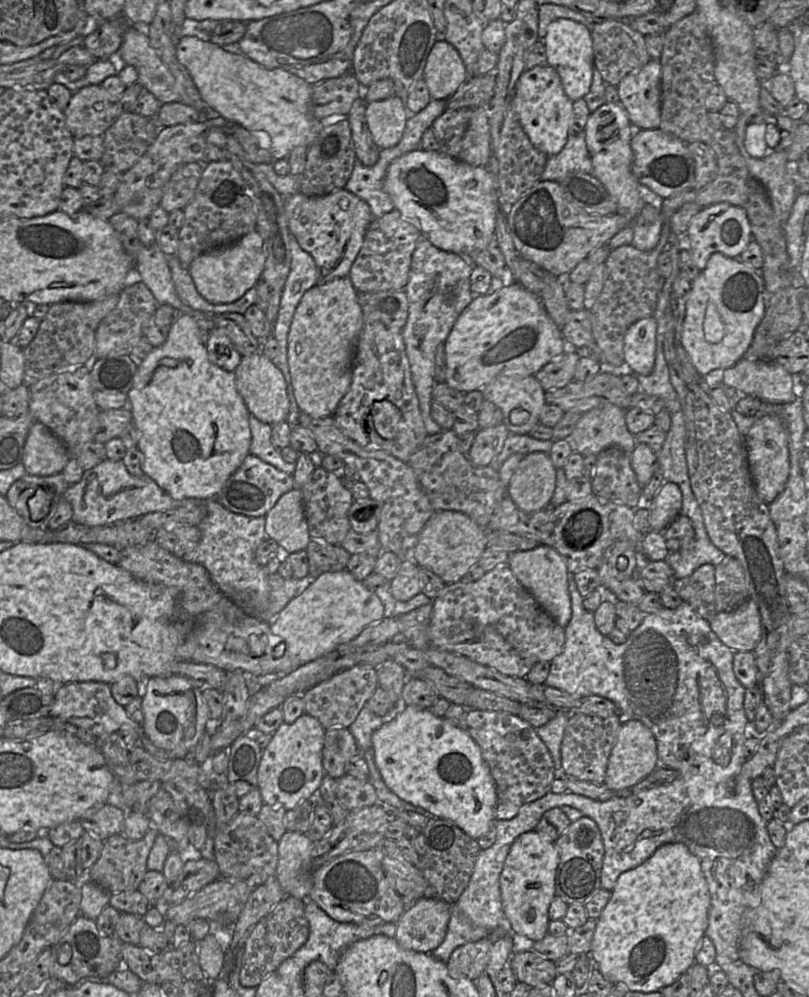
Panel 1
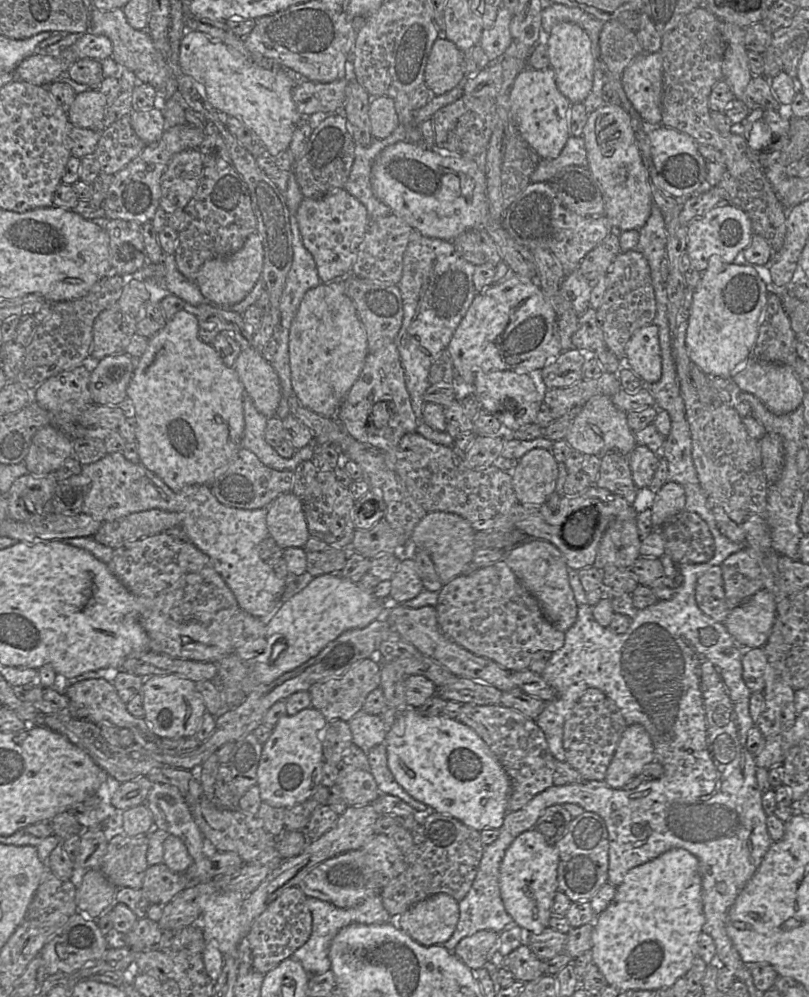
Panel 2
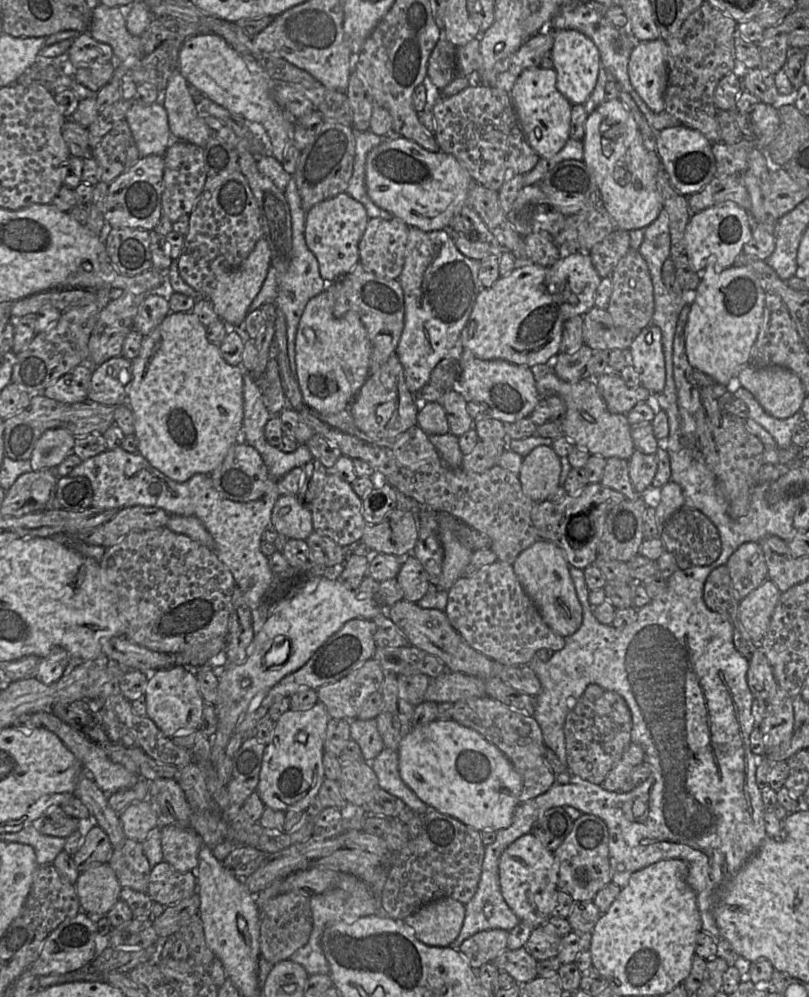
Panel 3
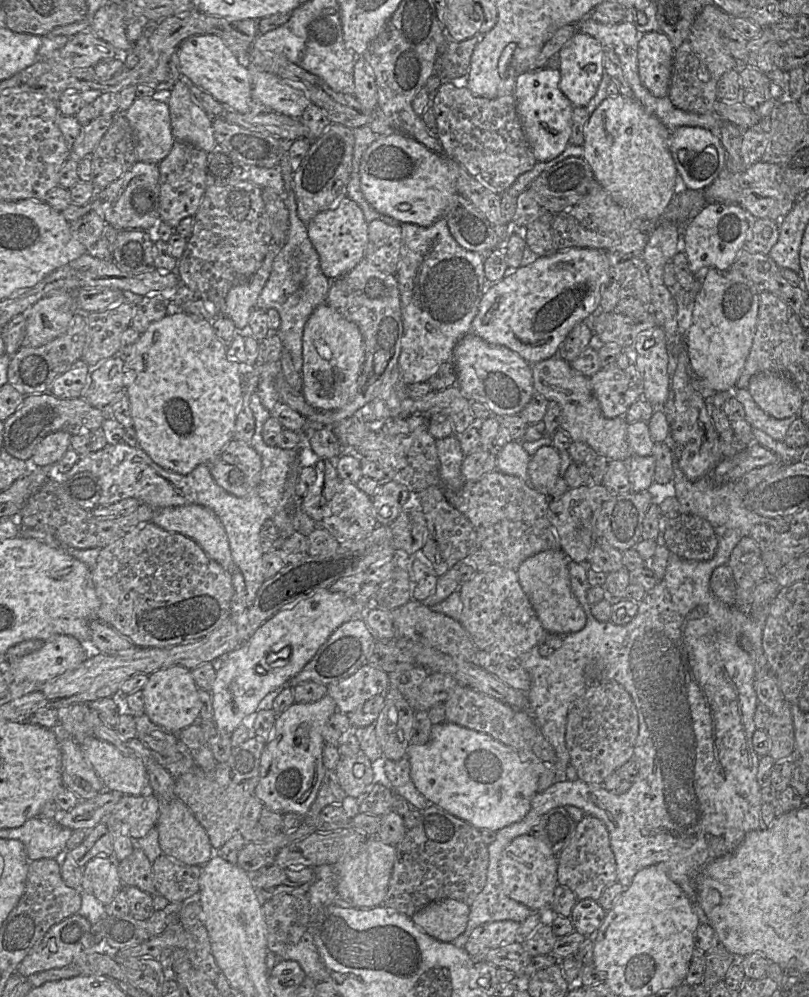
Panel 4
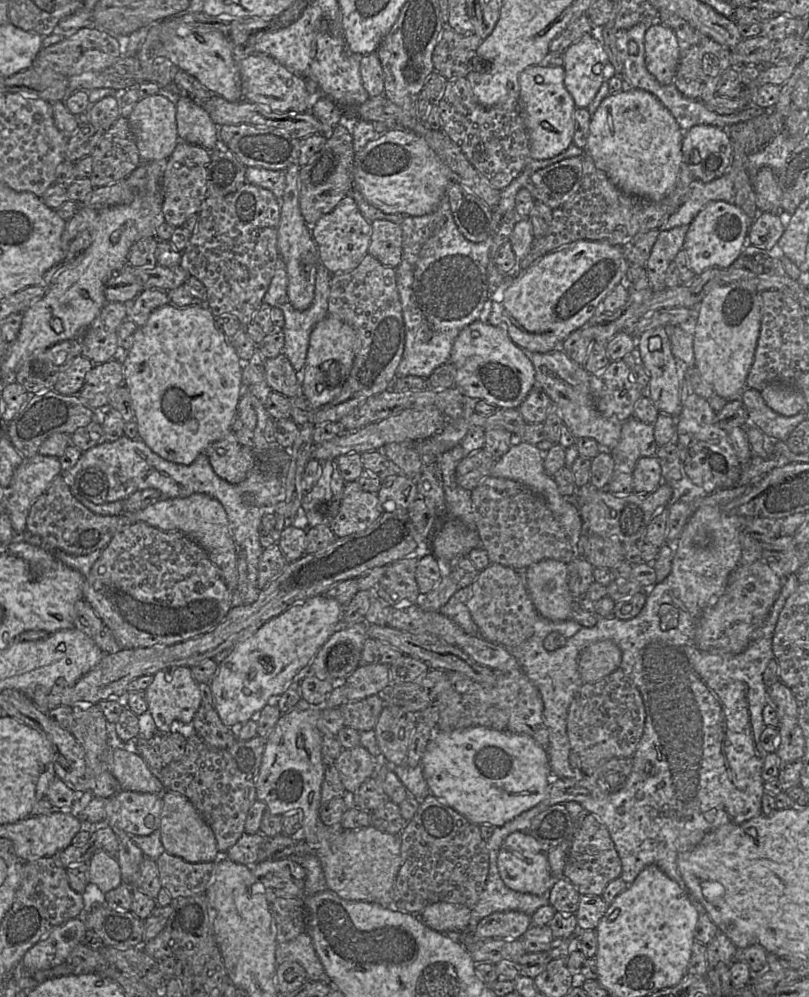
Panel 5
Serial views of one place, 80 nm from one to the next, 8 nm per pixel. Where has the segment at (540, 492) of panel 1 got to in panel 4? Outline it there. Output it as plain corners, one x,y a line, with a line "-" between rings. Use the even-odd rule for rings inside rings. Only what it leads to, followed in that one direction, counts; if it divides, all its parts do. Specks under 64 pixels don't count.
550,446
540,447
528,464
529,484
538,491
549,492
555,485
560,471
559,451

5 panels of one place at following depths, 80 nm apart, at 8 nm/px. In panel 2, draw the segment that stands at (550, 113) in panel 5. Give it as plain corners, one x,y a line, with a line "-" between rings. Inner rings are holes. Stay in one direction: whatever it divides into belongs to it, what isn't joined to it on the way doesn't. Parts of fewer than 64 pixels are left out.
552,68
522,70
510,90
512,120
528,145
543,159
560,155
570,137
568,115
569,100
559,91

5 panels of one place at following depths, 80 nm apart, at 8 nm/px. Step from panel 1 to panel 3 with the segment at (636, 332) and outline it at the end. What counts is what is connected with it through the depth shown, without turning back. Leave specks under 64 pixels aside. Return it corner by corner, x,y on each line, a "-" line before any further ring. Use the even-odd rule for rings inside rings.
652,323
644,327
633,339
629,346
629,352
631,354
631,365
639,374
641,385
651,394
661,392
665,387
666,372
660,328
-
648,333
652,335
652,342
649,344
645,341
645,337

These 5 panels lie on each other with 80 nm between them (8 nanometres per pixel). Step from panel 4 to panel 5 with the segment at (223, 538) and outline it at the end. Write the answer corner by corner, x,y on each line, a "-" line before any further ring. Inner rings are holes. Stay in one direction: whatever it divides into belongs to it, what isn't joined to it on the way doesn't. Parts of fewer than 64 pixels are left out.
196,493
196,494
192,494
189,497
186,498
166,498
166,499
160,499
158,501
156,501
153,504
150,504
149,506
147,506
146,508
144,508
143,510
137,511
133,514
124,514
124,515
129,515
130,517
130,521
132,523
136,523
139,521
143,521
153,527
156,527
162,531
170,531
170,532
174,532
174,531
178,531
178,532
182,532
183,534
189,536
190,538
192,538
194,541
196,541
208,554
210,560
217,566
217,568
220,570
220,573
224,579
224,581
226,582
229,590
231,592
234,592
237,589
237,584
238,584
238,572
237,572
237,546
235,544
235,541
233,539
232,533
229,529
229,522
228,522
228,518
227,518
227,513
223,507
223,505
215,498
207,495
207,494
202,494
202,493

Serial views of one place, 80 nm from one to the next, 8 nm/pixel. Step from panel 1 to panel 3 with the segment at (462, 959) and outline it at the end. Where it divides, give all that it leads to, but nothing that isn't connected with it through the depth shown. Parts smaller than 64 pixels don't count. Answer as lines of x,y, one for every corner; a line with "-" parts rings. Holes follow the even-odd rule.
491,929
480,931
465,939
458,950
467,959
474,970
482,965
493,962
494,959
507,949
509,931

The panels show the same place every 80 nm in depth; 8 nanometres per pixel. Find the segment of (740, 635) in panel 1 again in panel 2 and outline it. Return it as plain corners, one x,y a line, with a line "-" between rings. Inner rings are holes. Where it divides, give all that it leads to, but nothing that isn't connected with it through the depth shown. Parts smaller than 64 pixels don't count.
762,588
730,610
724,626
743,649
763,647
775,619
775,596

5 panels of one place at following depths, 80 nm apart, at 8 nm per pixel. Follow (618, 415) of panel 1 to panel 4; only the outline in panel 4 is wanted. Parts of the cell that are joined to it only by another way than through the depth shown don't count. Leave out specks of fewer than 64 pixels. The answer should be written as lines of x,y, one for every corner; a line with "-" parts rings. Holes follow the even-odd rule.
554,356
531,365
534,391
548,401
555,401
561,408
559,429
566,432
573,442
589,445
595,453
602,454
608,460
627,462
630,448
627,441
627,421
624,417
607,418
602,413
599,402
593,395
590,380
574,370
570,363

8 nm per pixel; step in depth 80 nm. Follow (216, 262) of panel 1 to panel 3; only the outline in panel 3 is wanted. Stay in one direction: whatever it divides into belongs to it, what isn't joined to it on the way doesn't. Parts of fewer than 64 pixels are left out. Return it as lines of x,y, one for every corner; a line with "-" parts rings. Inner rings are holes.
260,238
253,251
243,261
243,263
232,271
217,277
215,287
210,294
209,300
219,315
230,329
236,329
243,326
244,320
249,313
249,307
257,296
267,277
269,267
271,266
271,251
265,238

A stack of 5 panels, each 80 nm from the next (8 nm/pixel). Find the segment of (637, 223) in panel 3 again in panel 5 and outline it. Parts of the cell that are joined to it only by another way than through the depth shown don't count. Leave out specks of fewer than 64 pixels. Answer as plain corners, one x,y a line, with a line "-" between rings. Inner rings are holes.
642,89
607,96
591,116
584,152
623,193
661,201
674,188
680,172
684,132
661,101

